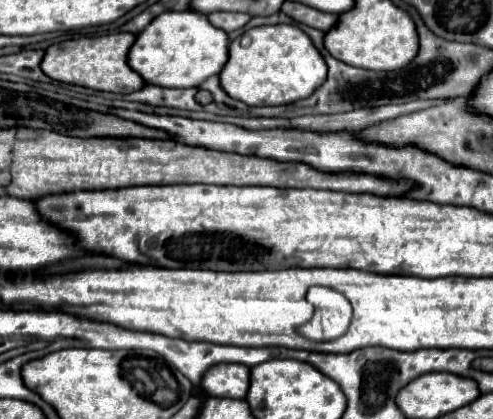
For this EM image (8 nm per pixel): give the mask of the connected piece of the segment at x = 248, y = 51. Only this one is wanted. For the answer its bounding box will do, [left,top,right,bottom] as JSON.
[221,24,327,106]

